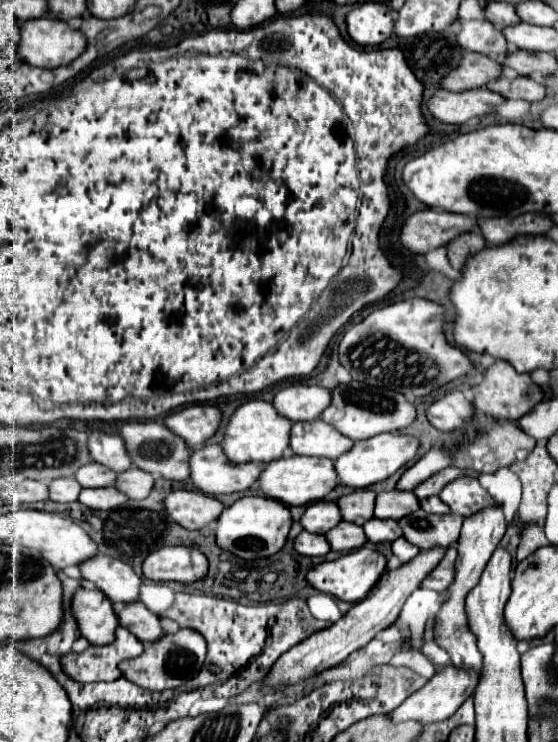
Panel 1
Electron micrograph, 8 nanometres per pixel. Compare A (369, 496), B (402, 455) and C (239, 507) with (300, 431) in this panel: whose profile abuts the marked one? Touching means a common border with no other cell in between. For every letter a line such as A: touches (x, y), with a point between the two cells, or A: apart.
A: apart
B: touches (345, 452)
C: apart

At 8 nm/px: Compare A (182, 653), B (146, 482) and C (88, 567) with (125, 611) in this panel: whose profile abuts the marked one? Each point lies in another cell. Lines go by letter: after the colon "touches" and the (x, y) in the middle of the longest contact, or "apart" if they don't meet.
A: touches (154, 641)
B: apart
C: touches (126, 603)

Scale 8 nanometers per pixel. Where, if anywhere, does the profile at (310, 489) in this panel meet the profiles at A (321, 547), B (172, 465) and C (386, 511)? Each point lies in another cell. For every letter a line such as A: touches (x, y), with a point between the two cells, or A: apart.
A: apart
B: apart
C: apart

